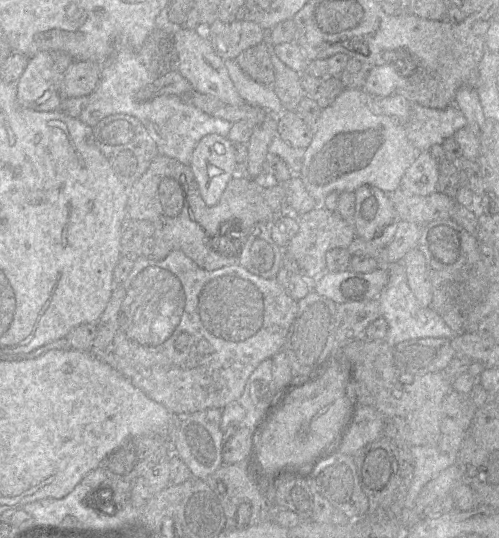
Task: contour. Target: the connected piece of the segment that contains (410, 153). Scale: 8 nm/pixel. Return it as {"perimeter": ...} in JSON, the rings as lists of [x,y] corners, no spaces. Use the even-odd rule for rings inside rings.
{"perimeter":[[[344,88],[331,105],[322,109],[315,123],[314,136],[306,148],[301,172],[294,175],[299,175],[318,206],[323,206],[324,199],[333,191],[355,192],[363,186],[377,187],[385,193],[399,189],[406,170],[421,153],[409,140],[405,124],[391,116],[376,115],[370,111],[372,98],[374,96],[364,89]]]}

